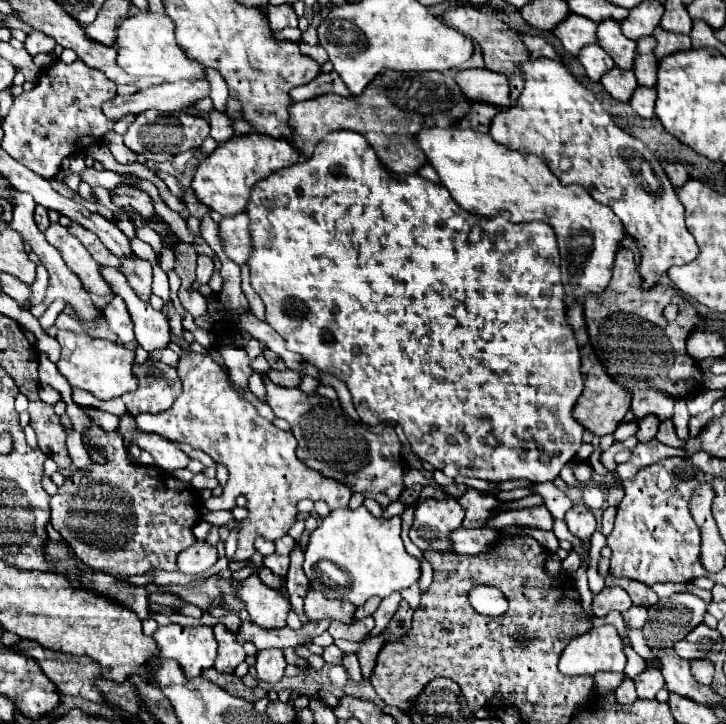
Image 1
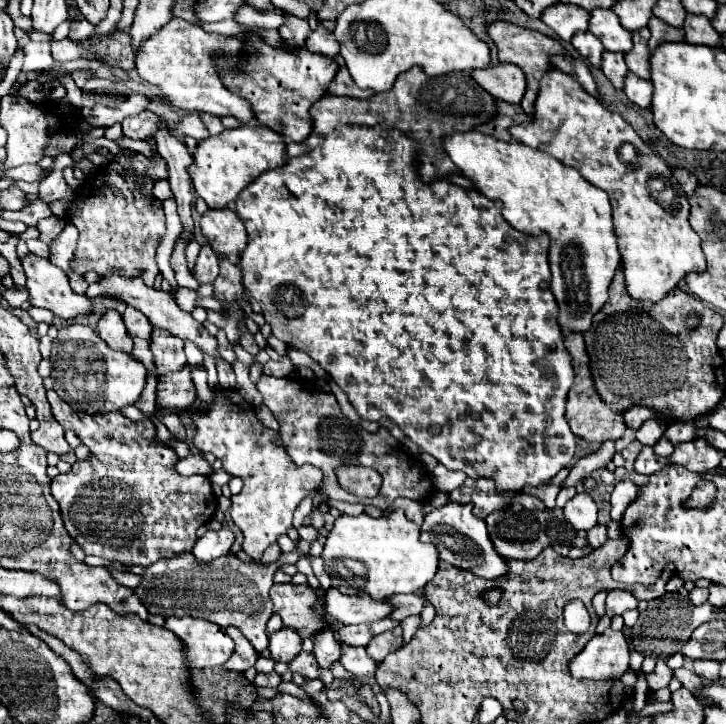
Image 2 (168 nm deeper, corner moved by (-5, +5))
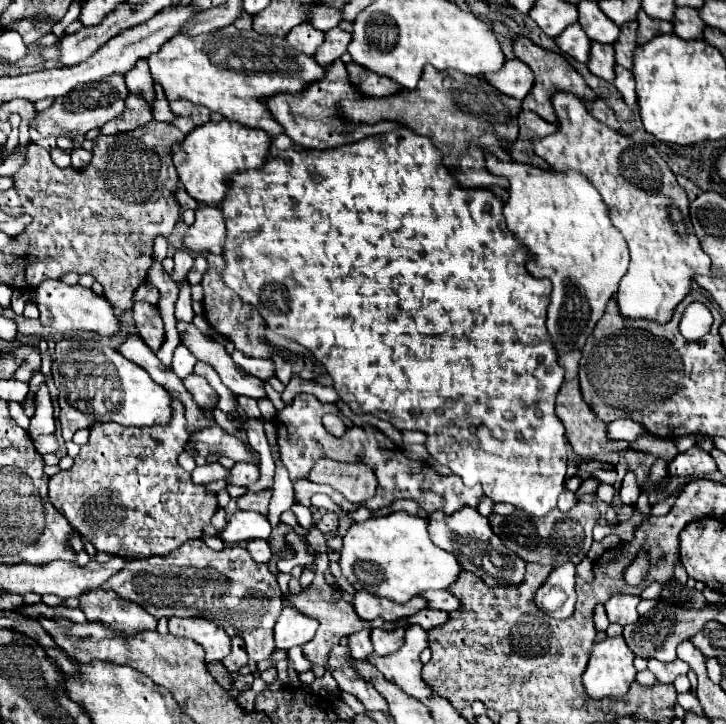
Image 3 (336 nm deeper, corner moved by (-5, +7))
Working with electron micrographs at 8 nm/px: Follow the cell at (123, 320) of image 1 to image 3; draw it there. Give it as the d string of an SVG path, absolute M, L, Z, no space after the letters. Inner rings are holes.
M137 302L133 306L133 318L139 330L139 336L153 352L157 352L157 348L163 344L163 322L157 310L147 302Z

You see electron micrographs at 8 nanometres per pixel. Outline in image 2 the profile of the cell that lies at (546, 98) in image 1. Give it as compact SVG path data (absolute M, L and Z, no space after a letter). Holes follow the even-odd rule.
M557 68L549 70L541 80L535 102L535 122L513 126L509 132L525 146L543 150L561 164L577 168L585 180L609 194L625 288L633 300L649 300L655 304L665 298L687 272L703 272L707 268L701 240L689 226L687 196L679 190L679 206L665 210L647 188L651 178L671 178L667 164L659 156L647 154L639 154L635 168L623 164L619 160L619 146L623 142L637 142L639 134L621 116L609 112L599 100L589 96L575 78Z

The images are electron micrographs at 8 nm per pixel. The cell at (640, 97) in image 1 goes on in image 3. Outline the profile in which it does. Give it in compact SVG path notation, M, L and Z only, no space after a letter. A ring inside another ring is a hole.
M617 66L617 68L615 68L615 74L617 74L617 78L615 78L615 86L617 86L617 90L621 92L623 100L625 100L627 104L637 104L633 72L631 72L631 70L625 70L625 68L621 68L621 66Z

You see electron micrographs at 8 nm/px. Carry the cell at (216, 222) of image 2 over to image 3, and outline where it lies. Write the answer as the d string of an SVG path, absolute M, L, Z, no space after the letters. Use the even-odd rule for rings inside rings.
M199 204L195 222L183 238L183 246L195 252L221 252L225 238L225 216L221 216L221 208Z

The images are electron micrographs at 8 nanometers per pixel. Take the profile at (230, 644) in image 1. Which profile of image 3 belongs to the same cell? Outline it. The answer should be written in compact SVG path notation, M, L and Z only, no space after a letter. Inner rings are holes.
M235 636L233 638L233 648L231 648L231 654L223 660L223 666L235 674L241 666L247 664L247 652L245 652L245 642L241 640L241 636Z

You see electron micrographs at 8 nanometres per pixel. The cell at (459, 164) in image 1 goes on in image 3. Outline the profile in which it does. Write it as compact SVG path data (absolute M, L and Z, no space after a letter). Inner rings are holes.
M485 152L485 162L491 174L501 174L509 180L509 200L503 208L503 214L507 220L507 228L529 248L529 252L535 254L535 260L527 262L527 270L535 278L549 278L553 284L547 328L557 354L563 356L571 350L583 348L587 336L593 332L597 320L603 316L609 298L617 292L619 280L627 272L629 250L625 238L611 224L601 194L593 188L593 184L583 174L573 170L567 172L557 172L553 168L545 170L521 162L503 162L493 152Z

